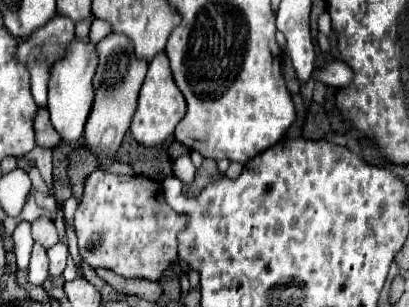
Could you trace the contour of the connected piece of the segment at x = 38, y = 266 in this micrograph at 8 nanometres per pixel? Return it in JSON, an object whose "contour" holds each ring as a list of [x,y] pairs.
{"contour":[[[34,244],[30,266],[28,266],[28,280],[34,286],[40,286],[46,278],[48,278],[48,256],[46,256],[46,248],[42,244]]]}

